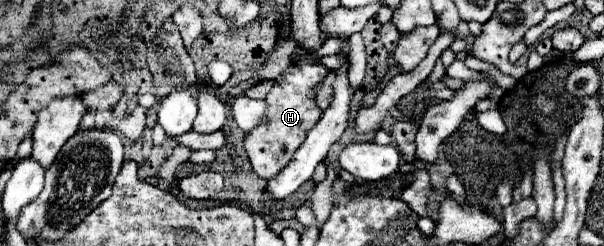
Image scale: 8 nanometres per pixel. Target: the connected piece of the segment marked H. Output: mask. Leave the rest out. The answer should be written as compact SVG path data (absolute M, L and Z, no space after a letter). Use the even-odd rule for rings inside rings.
M304 58L298 64L290 66L284 72L284 76L280 80L276 80L274 88L268 92L266 116L270 122L266 126L258 126L252 132L248 132L246 140L244 140L246 154L252 162L254 172L260 178L274 180L280 174L280 170L284 170L284 166L288 166L288 162L292 160L292 154L300 148L300 144L306 140L306 134L320 120L322 114L320 114L316 102L312 98L308 98L308 90L314 88L326 74L328 74L326 68L320 68Z

